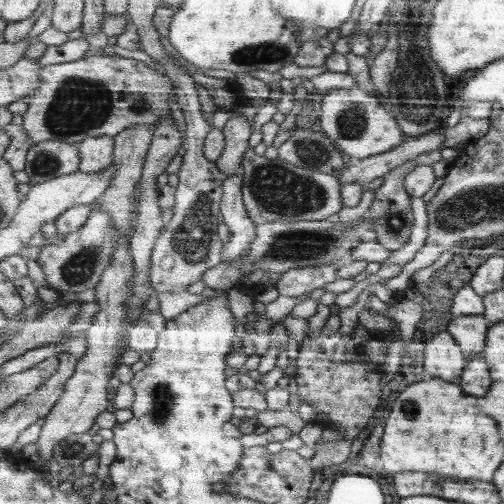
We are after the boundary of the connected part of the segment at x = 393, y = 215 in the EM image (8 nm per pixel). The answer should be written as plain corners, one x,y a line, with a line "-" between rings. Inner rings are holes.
414,160
398,165
394,170
383,176
382,185
374,191
373,202
364,216
364,220
371,223
371,230
376,233
377,244
386,250
398,250
405,246
410,239
414,225
414,213
411,208
411,197
407,194
404,179
416,167

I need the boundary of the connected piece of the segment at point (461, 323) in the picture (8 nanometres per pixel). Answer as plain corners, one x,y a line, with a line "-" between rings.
470,315
453,318
446,331
454,338
466,361
469,361
484,350
488,329
483,315

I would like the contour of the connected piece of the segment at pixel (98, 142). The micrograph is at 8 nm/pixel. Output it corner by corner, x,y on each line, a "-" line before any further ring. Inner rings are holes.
102,136
86,139
80,144
80,150
82,150
82,162
79,171
98,174
114,164
116,137

